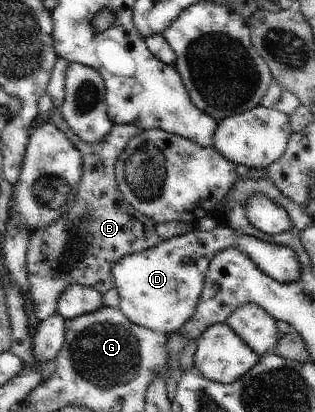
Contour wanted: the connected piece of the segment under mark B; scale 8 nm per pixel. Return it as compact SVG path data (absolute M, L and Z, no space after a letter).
M59 57L54 64L50 81L46 92L52 96L53 108L48 113L51 117L52 123L61 132L64 132L69 140L80 150L83 154L84 173L82 181L78 184L75 196L70 201L71 206L65 208L66 214L58 221L55 221L53 225L49 225L45 230L36 230L30 236L30 243L26 252L26 269L28 280L28 293L30 298L30 306L32 307L32 316L40 322L43 322L46 318L49 318L57 310L57 303L61 291L69 286L71 283L79 283L80 285L92 286L95 290L98 290L101 294L107 292L110 288L115 287L115 279L112 275L112 268L116 262L119 262L121 258L127 255L134 255L135 253L143 252L144 250L154 247L159 244L160 238L156 233L156 224L147 218L144 214L141 214L135 207L132 207L121 194L119 190L116 176L115 176L115 163L121 152L123 152L124 146L137 136L141 130L134 124L120 124L113 125L109 134L102 141L86 143L82 141L77 134L75 134L71 127L67 124L67 121L61 114L61 107L65 100L65 79L67 69L71 64L71 60L63 57Z

